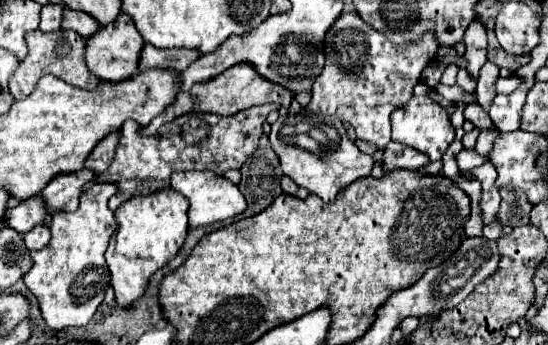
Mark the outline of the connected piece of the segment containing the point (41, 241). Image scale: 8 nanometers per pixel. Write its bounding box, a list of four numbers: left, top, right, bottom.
[23,224,51,250]

